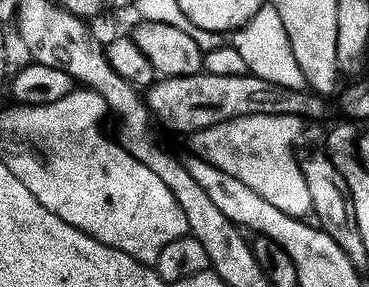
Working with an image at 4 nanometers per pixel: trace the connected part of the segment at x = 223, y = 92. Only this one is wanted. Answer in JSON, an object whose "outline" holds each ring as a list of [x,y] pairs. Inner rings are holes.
{"outline":[[[204,70],[191,76],[156,79],[146,89],[145,99],[150,113],[160,123],[161,121],[166,122],[175,131],[188,132],[188,134],[194,134],[207,128],[212,128],[212,126],[216,126],[222,122],[247,115],[291,115],[303,120],[308,120],[308,118],[319,120],[326,114],[328,104],[328,101],[324,97],[308,89],[295,90],[283,88],[282,85],[263,80],[262,77],[254,76],[250,72],[241,75],[217,75]]]}

